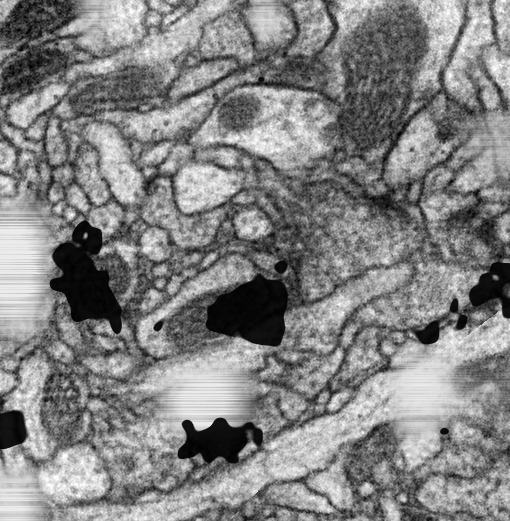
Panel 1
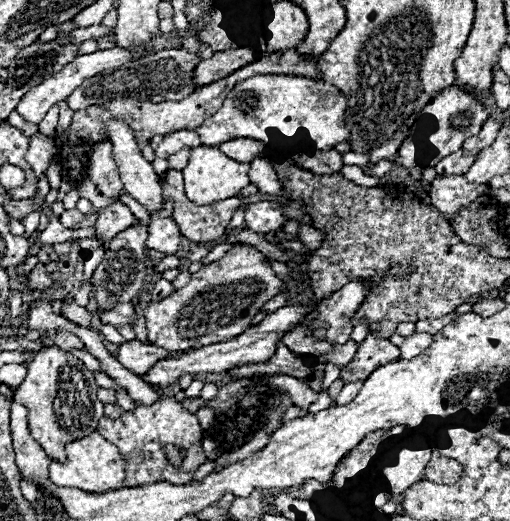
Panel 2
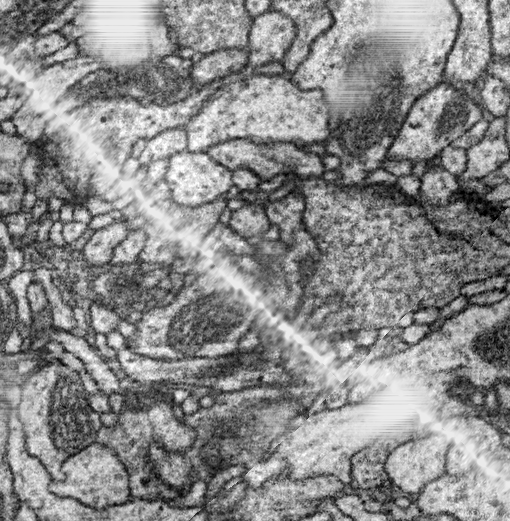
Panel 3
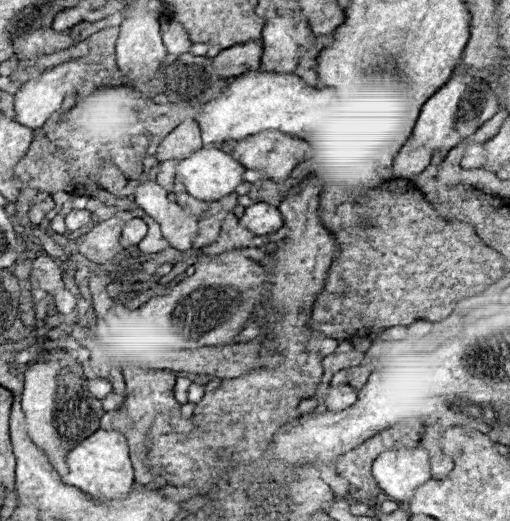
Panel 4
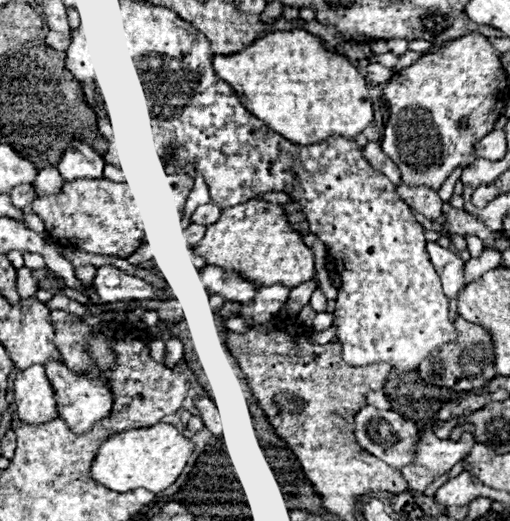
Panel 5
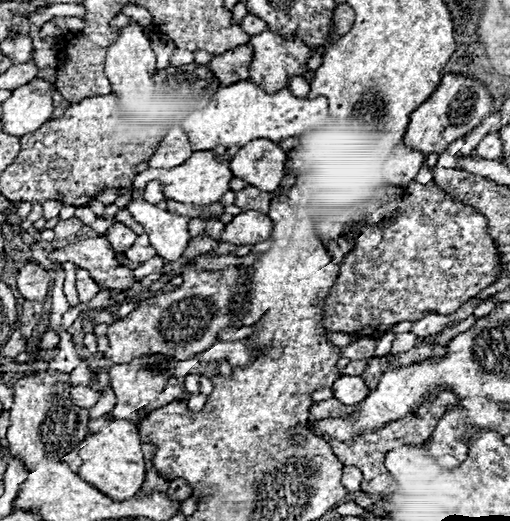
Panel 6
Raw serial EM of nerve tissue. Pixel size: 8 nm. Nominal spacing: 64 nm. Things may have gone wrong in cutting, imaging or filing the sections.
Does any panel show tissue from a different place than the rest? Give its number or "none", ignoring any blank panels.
5

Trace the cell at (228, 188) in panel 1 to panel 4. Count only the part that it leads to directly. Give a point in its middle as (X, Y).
(210, 174)

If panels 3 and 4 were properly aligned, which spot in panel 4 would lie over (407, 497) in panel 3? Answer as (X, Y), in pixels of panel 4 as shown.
(393, 500)

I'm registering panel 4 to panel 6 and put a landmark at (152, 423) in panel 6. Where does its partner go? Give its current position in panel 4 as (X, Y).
(141, 431)

